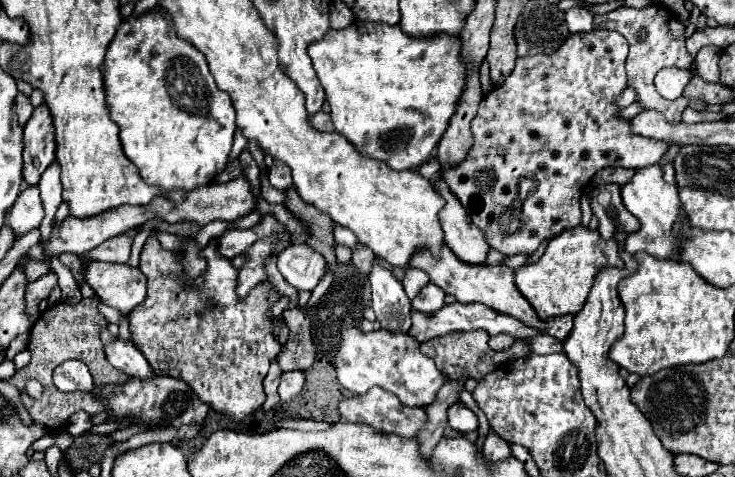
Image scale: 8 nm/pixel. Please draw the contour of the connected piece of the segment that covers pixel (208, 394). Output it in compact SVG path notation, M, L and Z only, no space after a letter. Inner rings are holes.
M154 236L148 238L138 266L148 276L148 296L142 304L138 304L138 308L134 308L134 312L128 314L130 334L134 346L140 348L142 356L146 356L156 376L172 376L184 380L190 390L194 390L194 394L212 410L232 418L234 422L242 422L264 404L266 394L262 388L262 380L268 372L270 362L282 350L272 334L276 324L272 324L272 320L266 316L270 284L258 284L258 288L250 290L248 298L240 300L236 296L238 270L230 264L230 260L218 254L214 240L202 250L202 256L208 260L206 272L198 280L182 284L182 264L178 256L160 248L160 242Z

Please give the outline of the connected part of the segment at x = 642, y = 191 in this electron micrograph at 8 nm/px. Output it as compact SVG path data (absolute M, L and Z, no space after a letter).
M652 164L648 168L638 168L634 176L622 186L620 190L624 206L628 208L630 214L634 214L640 220L640 230L634 234L628 234L624 250L630 254L636 252L648 252L650 256L656 258L674 258L676 250L680 248L680 240L674 236L674 220L680 218L682 204L678 198L678 190L674 184L666 184L662 178L662 168L658 164Z

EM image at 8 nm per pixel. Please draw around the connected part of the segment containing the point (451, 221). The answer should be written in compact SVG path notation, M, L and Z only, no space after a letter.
M438 180L434 188L444 196L446 206L440 212L440 222L446 236L446 246L466 264L482 266L486 264L490 246L486 244L486 238L482 236L482 230L478 230L472 222L462 204L456 200L456 196L448 190L448 186Z

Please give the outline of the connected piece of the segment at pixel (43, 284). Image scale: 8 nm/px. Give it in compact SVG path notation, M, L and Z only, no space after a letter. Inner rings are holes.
M50 272L50 274L42 276L40 280L28 284L28 288L26 288L26 314L28 314L30 320L36 318L36 308L38 308L38 304L42 302L42 298L48 298L48 294L50 294L50 290L56 286L56 282L58 282L56 274Z

